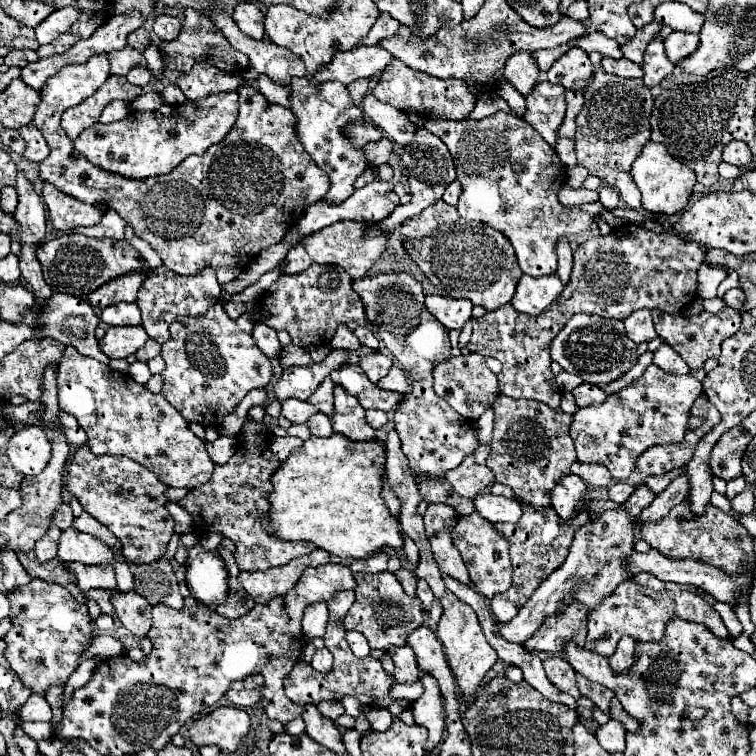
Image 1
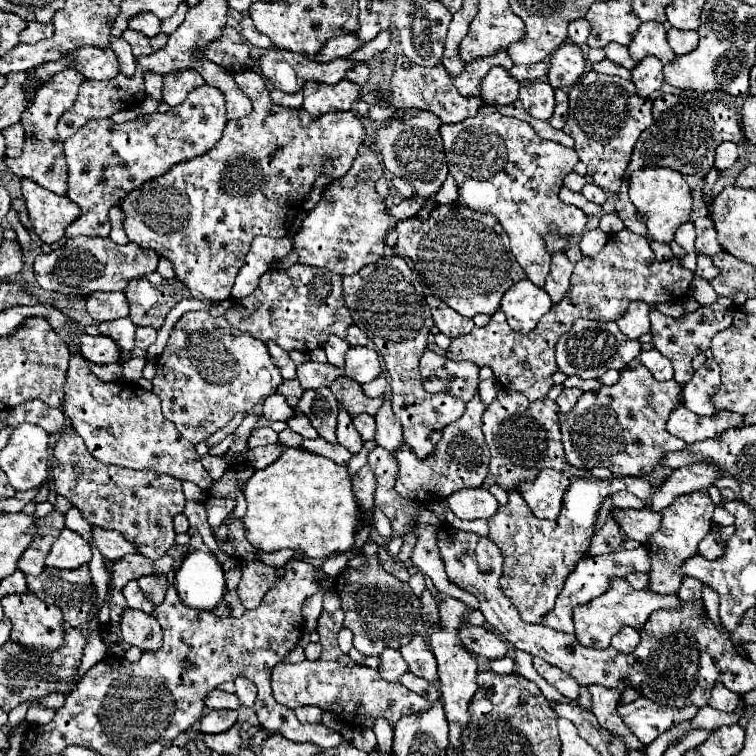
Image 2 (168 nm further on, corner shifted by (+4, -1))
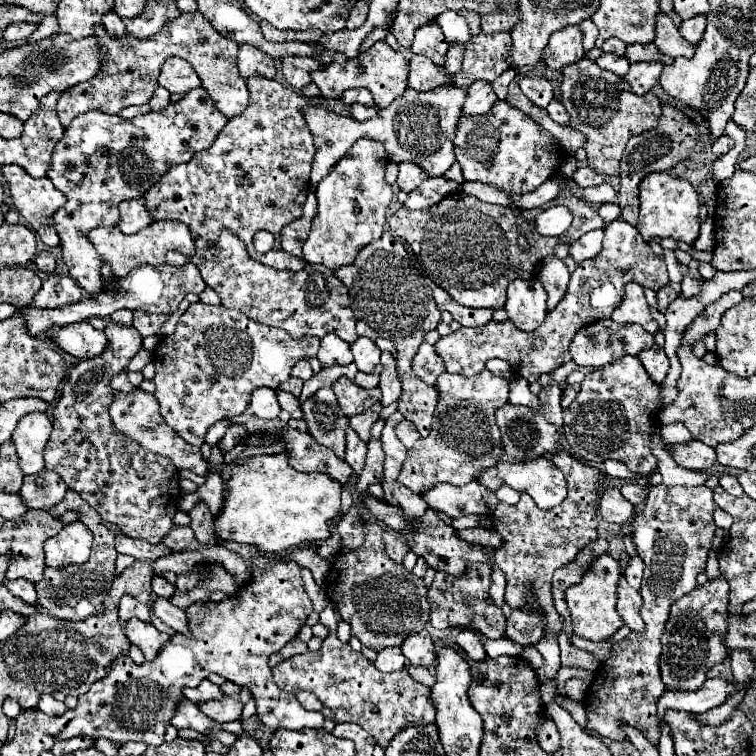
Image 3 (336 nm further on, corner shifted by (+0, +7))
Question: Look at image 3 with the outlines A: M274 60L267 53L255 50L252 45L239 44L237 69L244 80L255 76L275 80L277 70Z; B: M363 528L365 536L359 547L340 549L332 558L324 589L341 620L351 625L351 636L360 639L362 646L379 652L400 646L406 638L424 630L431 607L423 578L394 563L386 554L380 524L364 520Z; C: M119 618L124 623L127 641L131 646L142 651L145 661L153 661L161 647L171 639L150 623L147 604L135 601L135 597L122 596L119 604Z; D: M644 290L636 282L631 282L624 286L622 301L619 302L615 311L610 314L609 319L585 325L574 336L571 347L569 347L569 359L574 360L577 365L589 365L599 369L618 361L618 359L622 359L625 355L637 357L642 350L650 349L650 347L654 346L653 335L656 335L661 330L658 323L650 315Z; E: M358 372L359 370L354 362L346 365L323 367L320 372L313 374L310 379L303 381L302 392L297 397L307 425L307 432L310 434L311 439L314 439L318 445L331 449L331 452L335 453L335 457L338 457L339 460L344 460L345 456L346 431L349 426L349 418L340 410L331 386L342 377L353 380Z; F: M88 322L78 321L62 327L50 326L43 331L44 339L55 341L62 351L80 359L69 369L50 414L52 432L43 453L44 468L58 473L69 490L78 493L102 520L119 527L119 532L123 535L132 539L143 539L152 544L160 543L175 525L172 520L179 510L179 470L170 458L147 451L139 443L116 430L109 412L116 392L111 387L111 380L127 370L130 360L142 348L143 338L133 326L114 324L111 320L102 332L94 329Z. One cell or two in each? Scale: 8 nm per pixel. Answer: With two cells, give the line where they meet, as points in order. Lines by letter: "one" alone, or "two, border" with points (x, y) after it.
A: one
B: one
C: two, border (149, 622), (133, 617), (124, 623)
D: two, border (608, 319), (616, 322), (639, 324), (652, 335)
E: two, border (330, 387), (323, 386), (320, 388), (301, 408)
F: two, border (104, 332), (106, 343), (102, 351), (92, 358), (80, 360)

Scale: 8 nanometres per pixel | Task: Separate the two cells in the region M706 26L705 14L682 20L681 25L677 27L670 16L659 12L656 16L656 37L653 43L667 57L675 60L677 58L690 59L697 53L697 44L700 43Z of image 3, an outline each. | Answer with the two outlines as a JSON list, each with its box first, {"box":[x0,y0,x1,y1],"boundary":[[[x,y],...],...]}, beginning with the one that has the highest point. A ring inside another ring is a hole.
[{"box":[653,12,697,59],"boundary":[[[659,12],[656,16],[656,37],[653,43],[658,46],[659,51],[667,57],[690,59],[697,53],[697,45],[690,44],[682,37],[670,16]]]},{"box":[679,14,707,44],"boundary":[[[705,14],[694,15],[691,19],[682,20],[679,26],[680,33],[690,44],[700,43],[704,30],[707,26],[707,17]]]}]

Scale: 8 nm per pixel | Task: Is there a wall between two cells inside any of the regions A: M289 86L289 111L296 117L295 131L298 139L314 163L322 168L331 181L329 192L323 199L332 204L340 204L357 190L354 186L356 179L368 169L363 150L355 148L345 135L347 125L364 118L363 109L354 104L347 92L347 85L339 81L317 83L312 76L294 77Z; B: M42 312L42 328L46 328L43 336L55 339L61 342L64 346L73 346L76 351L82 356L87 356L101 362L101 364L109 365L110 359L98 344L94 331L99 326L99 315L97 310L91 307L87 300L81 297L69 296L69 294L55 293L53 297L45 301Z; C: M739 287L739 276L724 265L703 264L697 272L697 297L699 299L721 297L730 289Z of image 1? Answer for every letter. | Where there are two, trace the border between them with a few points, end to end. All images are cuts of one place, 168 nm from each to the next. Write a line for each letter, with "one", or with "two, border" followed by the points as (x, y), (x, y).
A: one
B: one
C: two, border (716, 267), (724, 271), (724, 276), (717, 285), (717, 295)

